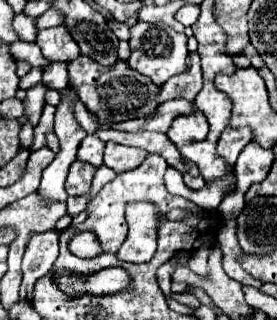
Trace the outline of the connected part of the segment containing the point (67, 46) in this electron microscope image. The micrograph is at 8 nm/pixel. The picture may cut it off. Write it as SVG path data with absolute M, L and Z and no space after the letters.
M65 25L53 27L53 29L43 29L39 31L37 37L37 45L41 47L43 55L51 61L73 61L81 55L79 45L75 43L75 39L71 37L71 33L67 31Z

